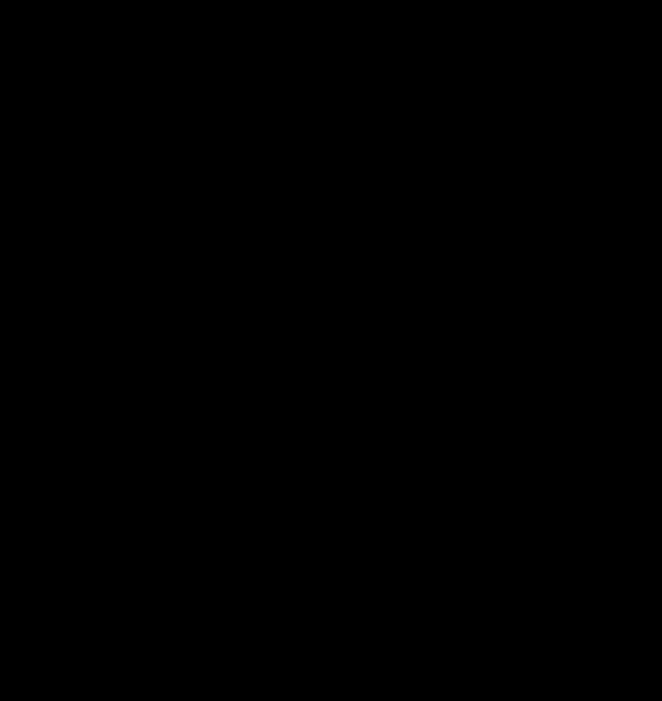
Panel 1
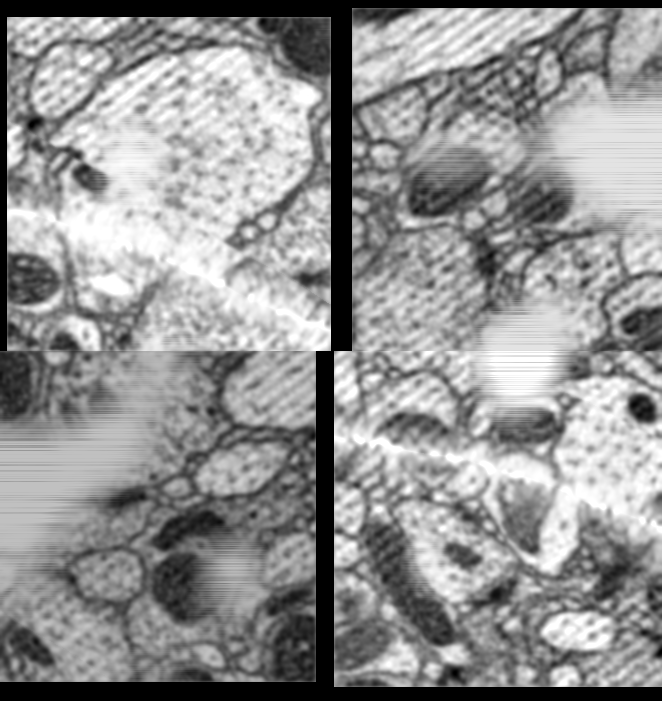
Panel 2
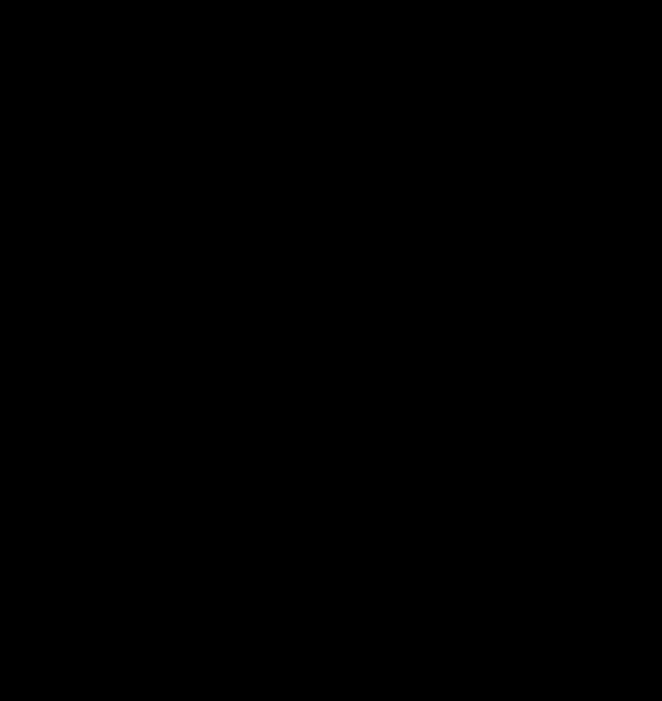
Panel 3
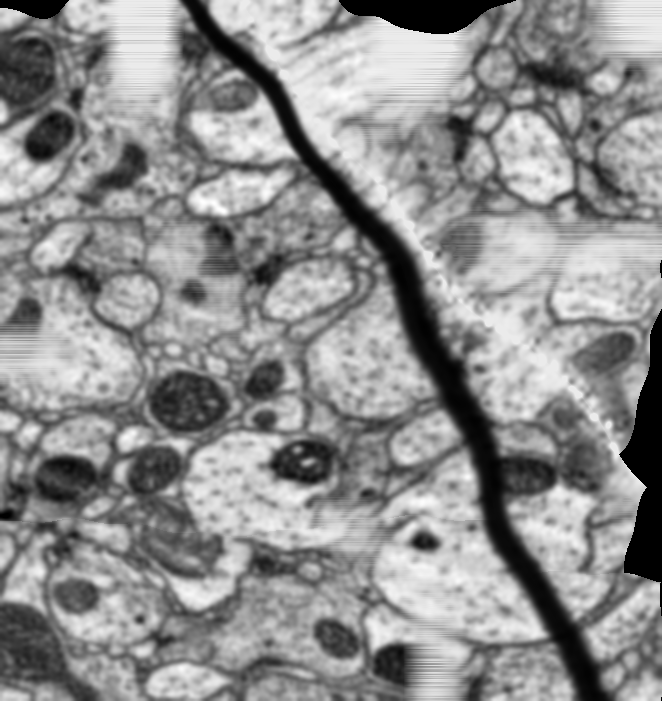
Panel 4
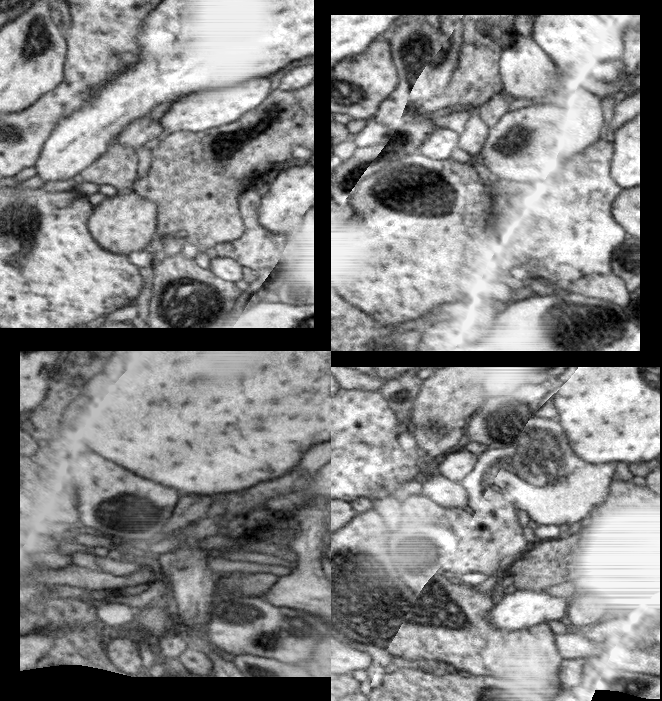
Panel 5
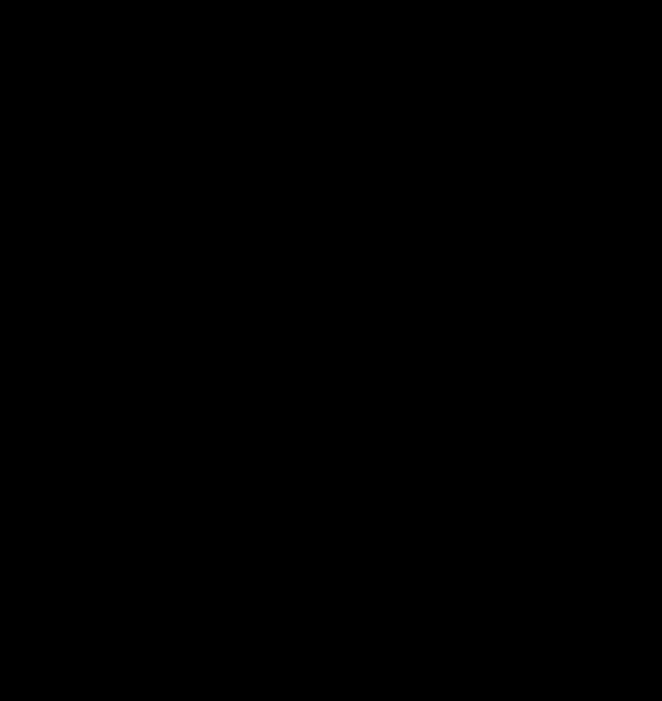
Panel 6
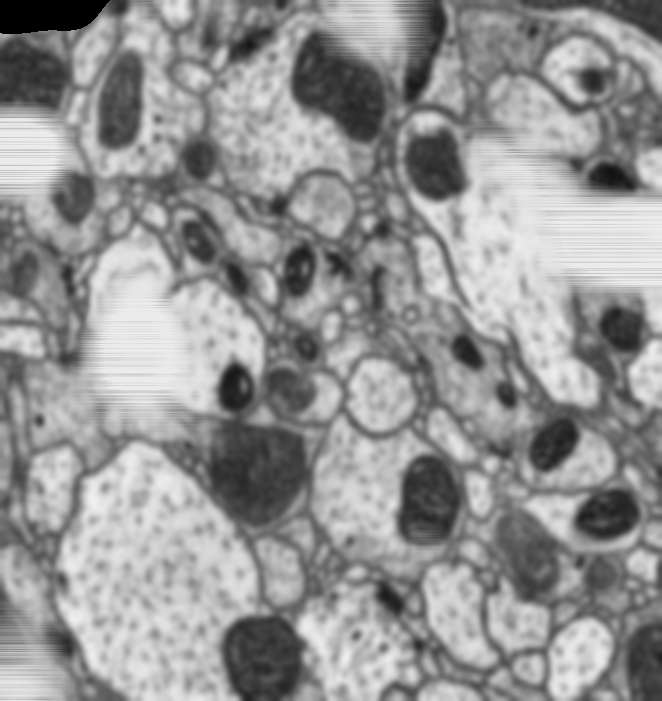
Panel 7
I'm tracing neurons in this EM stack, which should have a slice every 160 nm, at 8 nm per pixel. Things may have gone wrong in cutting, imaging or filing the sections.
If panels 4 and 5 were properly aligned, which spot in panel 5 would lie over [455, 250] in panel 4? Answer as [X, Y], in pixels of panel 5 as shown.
[516, 131]

